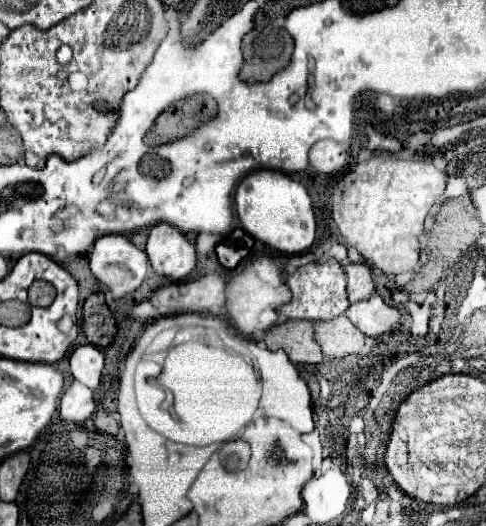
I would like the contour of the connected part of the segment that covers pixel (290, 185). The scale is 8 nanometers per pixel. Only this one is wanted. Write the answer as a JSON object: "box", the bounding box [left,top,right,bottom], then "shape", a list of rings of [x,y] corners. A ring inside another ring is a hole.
{"box":[235,170,315,254],"shape":[[[255,170],[245,176],[235,192],[235,208],[243,228],[279,252],[299,254],[309,250],[315,240],[315,212],[307,188],[283,172]]]}

